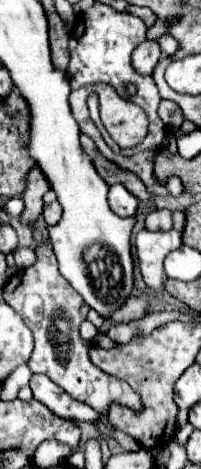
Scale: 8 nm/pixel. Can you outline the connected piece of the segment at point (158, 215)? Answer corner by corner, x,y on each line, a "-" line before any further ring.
152,210
146,216
146,230
158,232
158,230
170,230
172,228
172,212
170,210

